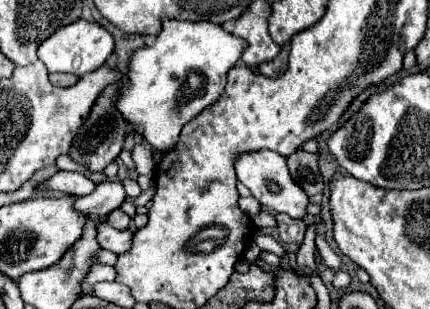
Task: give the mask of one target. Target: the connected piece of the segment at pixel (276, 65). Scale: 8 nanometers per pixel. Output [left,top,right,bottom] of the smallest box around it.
[258,49,289,78]

